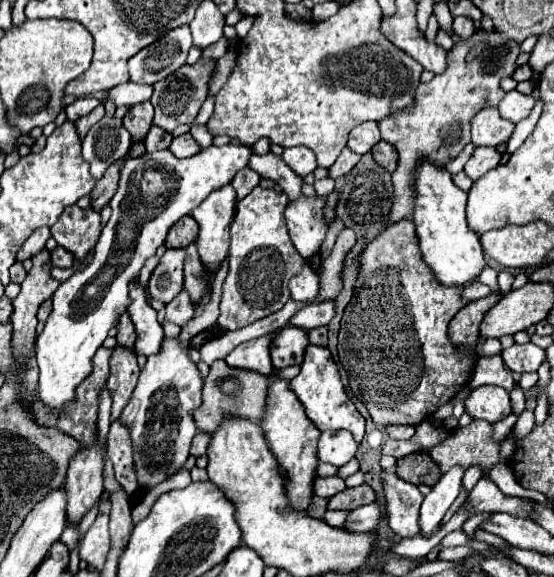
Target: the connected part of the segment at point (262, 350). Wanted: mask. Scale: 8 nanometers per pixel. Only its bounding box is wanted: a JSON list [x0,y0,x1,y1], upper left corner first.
[224,336,272,376]

